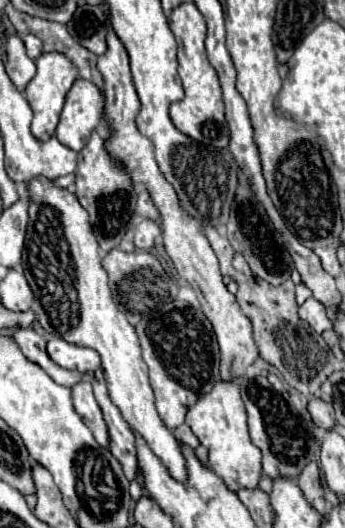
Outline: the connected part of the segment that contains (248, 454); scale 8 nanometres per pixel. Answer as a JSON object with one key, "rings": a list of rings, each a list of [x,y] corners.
{"rings":[[[216,382],[214,390],[190,406],[186,424],[198,436],[200,444],[208,448],[210,468],[224,480],[228,490],[238,492],[240,488],[256,488],[262,478],[262,456],[260,450],[250,442],[246,408],[234,382]]]}

